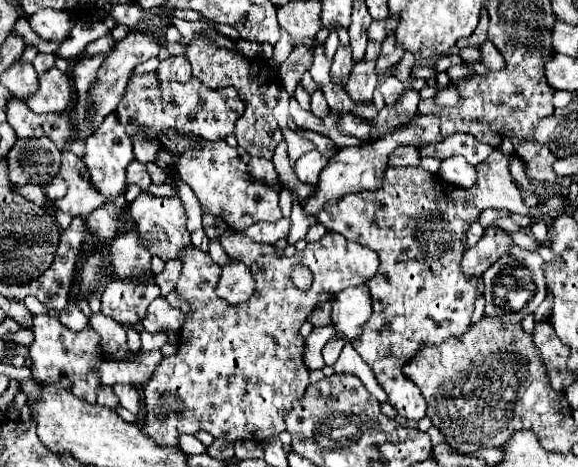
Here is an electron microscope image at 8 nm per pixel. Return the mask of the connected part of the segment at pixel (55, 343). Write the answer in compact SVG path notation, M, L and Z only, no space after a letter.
M36 315L34 317L34 343L30 345L32 377L42 387L62 385L72 395L96 403L96 389L100 387L100 373L94 369L92 361L102 359L104 351L100 345L100 335L92 327L84 327L80 333L64 327L56 315Z

